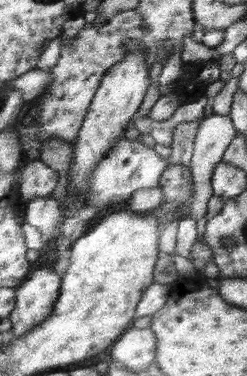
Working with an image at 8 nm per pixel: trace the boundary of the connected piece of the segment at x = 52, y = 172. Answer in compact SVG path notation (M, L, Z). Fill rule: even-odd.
M43 160L31 162L23 172L18 199L23 206L35 198L51 197L59 184L59 172Z

